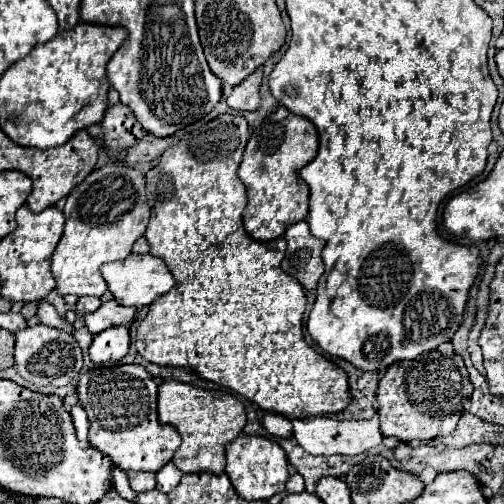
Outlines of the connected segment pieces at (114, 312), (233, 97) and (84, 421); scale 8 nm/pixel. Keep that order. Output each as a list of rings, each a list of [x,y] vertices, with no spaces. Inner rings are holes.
[[[110,300],[106,304],[100,304],[100,308],[92,314],[86,314],[86,328],[92,334],[100,334],[106,328],[112,326],[128,326],[136,316],[134,308],[126,308],[116,304],[116,300]]]
[[[258,68],[252,76],[248,76],[242,84],[232,88],[228,96],[228,106],[238,112],[254,112],[260,108],[260,84],[262,84],[262,70]]]
[[[74,404],[72,410],[70,410],[70,414],[72,414],[74,426],[76,426],[78,438],[80,438],[80,440],[88,440],[88,426],[90,426],[90,424],[88,424],[88,416],[86,416],[84,408],[82,408],[80,404]]]

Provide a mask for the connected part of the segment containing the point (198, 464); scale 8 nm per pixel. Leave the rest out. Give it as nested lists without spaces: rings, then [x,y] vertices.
[[[164,380],[158,386],[158,420],[160,424],[174,426],[182,436],[182,444],[172,458],[178,470],[184,474],[220,474],[226,466],[224,448],[242,432],[246,424],[246,412],[240,400],[224,390],[202,390],[178,380]]]

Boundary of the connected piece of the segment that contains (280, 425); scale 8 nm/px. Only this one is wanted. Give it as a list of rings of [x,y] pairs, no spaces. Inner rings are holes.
[[[264,414],[262,416],[262,426],[280,438],[292,438],[292,424],[288,418],[278,416],[278,414]]]

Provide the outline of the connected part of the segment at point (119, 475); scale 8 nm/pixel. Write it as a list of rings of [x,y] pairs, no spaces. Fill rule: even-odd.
[[[112,468],[112,472],[114,472],[114,488],[116,488],[116,492],[118,492],[124,500],[134,502],[134,500],[136,500],[136,492],[130,488],[128,478],[126,478],[126,472],[120,470],[120,468]]]

